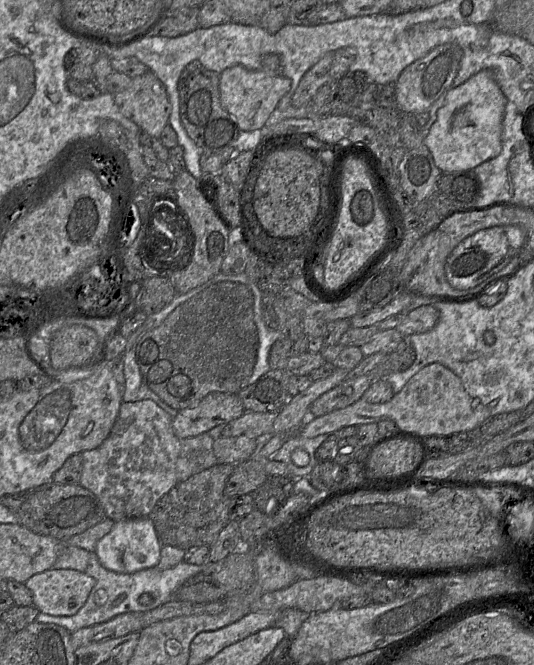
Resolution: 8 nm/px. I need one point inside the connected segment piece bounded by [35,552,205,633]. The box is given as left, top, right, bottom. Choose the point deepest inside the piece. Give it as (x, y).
(114, 593)

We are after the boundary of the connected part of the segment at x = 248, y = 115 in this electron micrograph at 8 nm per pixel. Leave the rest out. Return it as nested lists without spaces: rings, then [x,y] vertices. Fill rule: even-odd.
[[[277,54],[263,57],[262,67],[251,70],[242,65],[224,69],[219,75],[220,100],[225,109],[235,118],[241,131],[262,129],[279,101],[291,88],[291,80],[280,73],[281,60]]]

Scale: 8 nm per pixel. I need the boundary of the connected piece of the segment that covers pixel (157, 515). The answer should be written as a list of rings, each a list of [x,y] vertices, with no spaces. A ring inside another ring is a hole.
[[[217,463],[185,481],[178,482],[167,494],[159,499],[148,518],[153,522],[162,545],[190,549],[198,546],[211,546],[214,543],[220,531],[230,521],[231,498],[225,494],[225,485],[233,470],[233,464]]]

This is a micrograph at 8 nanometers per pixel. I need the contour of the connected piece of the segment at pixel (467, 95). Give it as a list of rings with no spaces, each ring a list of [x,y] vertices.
[[[482,70],[457,87],[448,89],[444,103],[423,144],[442,172],[472,170],[502,151],[502,122],[506,98],[490,70]]]

